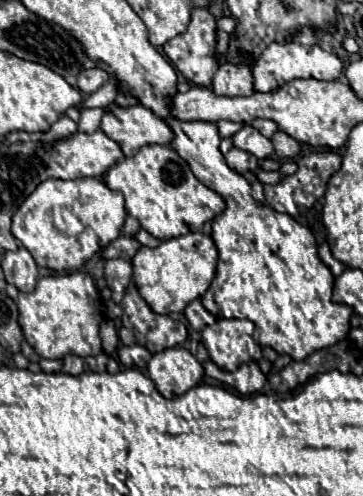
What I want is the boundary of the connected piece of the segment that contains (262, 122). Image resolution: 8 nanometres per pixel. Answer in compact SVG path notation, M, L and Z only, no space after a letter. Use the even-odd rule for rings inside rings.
M256 119L254 129L258 129L264 137L272 137L278 131L278 125L274 121L270 121L270 119Z

